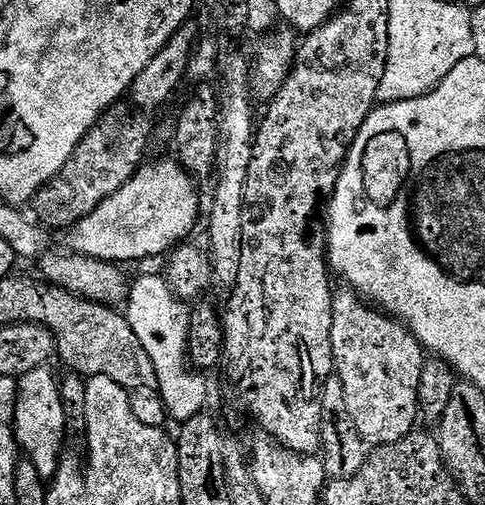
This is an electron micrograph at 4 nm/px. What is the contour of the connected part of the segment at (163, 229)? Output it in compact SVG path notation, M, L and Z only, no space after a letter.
M176 161L161 162L158 166L142 165L119 192L110 198L105 198L83 220L70 226L67 231L69 237L68 249L74 254L81 254L84 258L98 258L104 262L141 262L144 258L157 258L168 255L189 234L193 221L197 218L197 198L187 182L188 177L182 172Z

